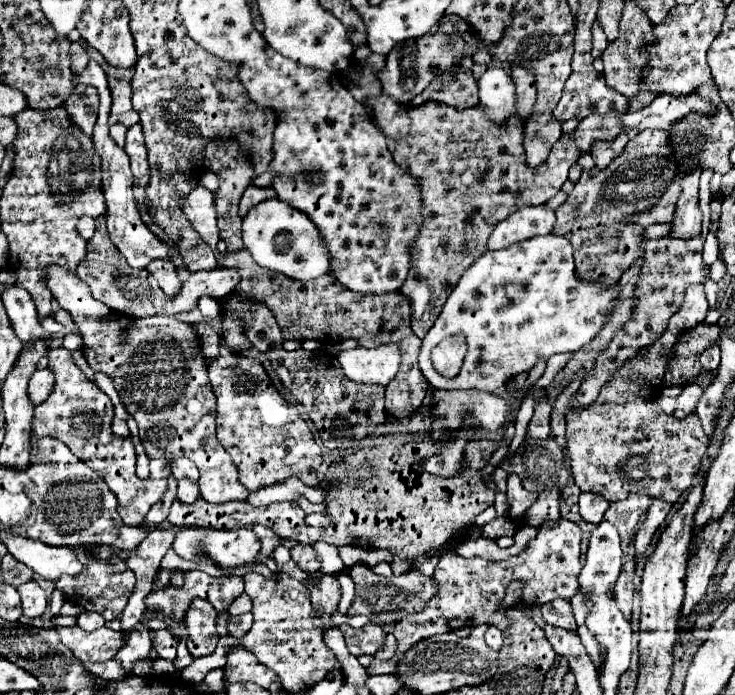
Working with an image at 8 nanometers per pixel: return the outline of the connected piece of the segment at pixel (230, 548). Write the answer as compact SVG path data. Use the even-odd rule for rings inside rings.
M182 527L178 529L172 549L188 559L188 561L198 561L198 559L212 559L218 567L228 569L228 567L238 567L246 565L260 552L261 544L256 534L249 529L210 529L210 527Z

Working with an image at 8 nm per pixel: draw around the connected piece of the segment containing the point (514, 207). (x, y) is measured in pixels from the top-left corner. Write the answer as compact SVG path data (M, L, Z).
M664 93L634 113L590 115L580 121L572 137L560 137L546 163L532 169L524 159L524 129L520 119L510 117L504 127L496 125L496 129L500 129L496 135L454 139L452 123L468 123L468 117L470 121L488 121L480 105L466 111L456 111L454 107L436 101L426 101L418 107L408 105L406 113L410 117L410 133L402 139L388 139L388 151L400 169L406 169L406 173L418 179L422 193L422 231L414 239L414 245L410 245L410 273L400 289L412 305L414 333L424 339L462 273L486 251L486 241L494 225L522 207L542 205L552 199L568 179L568 169L576 163L582 151L590 151L594 139L612 139L620 129L630 127L636 127L636 131L668 131L672 121L686 117L690 111L710 115L712 103L696 97L694 93L688 97Z

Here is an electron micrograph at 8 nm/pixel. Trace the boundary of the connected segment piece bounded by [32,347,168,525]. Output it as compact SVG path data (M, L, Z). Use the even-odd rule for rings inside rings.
M50 349L48 351L48 367L56 373L56 385L54 391L48 395L48 399L34 409L34 421L32 431L36 435L54 435L60 441L64 441L70 451L80 457L84 463L88 463L90 469L94 469L108 487L118 497L118 513L124 523L142 523L148 509L160 501L164 491L168 489L166 479L138 479L136 475L136 453L130 439L116 437L112 433L112 419L114 419L114 405L110 403L108 395L98 389L92 381L86 379L86 375L74 365L70 351Z

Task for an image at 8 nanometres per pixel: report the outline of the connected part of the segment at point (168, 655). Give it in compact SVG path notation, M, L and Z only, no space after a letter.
M166 629L156 631L154 649L158 651L158 655L160 655L162 659L174 661L174 659L176 659L176 645L178 645L178 641L176 641L176 637L174 637L170 631L166 631Z

